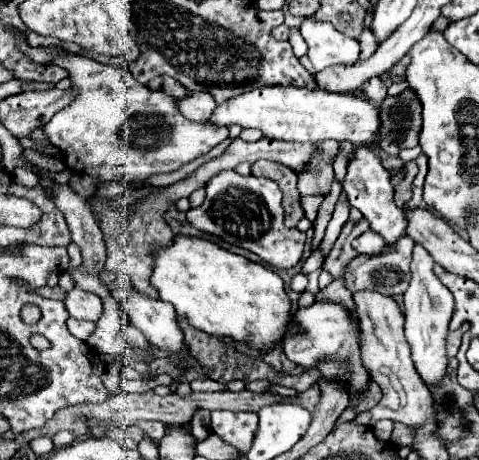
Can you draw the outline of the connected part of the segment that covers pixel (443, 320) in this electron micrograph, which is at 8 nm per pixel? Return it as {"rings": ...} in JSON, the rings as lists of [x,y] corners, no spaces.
{"rings":[[[416,243],[414,257],[410,263],[412,281],[404,293],[404,317],[406,317],[404,335],[412,347],[412,359],[414,359],[416,371],[420,373],[422,381],[426,385],[436,387],[446,377],[446,367],[448,367],[446,337],[448,337],[448,323],[454,311],[454,297],[446,287],[442,287],[432,267],[434,267],[432,255],[422,245]]]}

